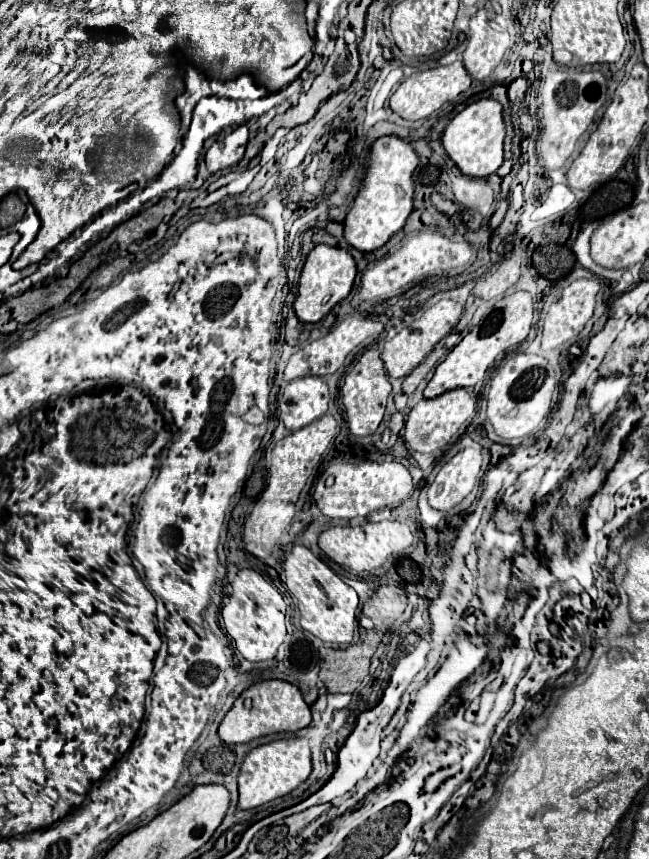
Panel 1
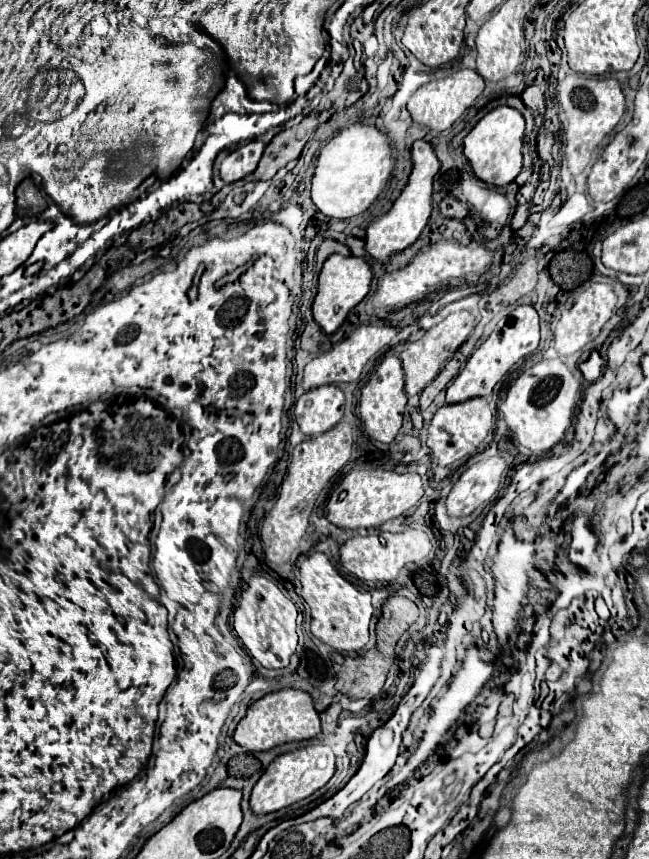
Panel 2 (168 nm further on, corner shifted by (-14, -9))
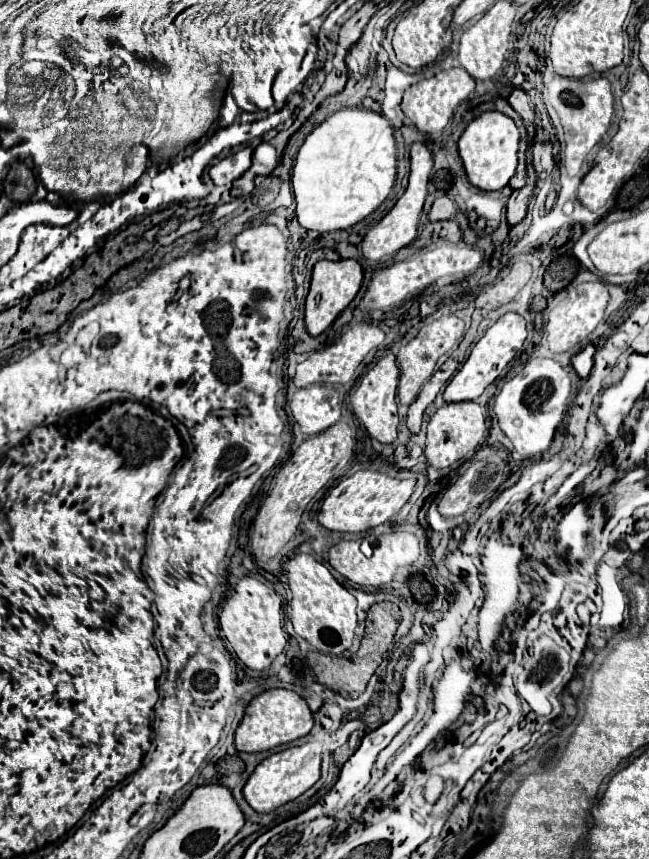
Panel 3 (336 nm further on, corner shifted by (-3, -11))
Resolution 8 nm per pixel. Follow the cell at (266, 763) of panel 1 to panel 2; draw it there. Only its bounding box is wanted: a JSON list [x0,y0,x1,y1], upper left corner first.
[251,744,335,814]

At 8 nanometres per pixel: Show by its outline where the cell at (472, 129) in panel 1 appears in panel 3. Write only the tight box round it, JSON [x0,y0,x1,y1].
[458,110,520,190]

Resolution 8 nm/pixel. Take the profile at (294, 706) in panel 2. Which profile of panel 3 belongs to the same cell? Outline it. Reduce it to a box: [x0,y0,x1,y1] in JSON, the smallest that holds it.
[234,688,312,752]

